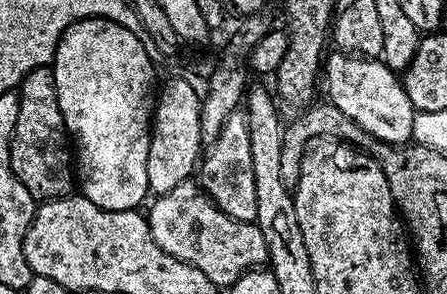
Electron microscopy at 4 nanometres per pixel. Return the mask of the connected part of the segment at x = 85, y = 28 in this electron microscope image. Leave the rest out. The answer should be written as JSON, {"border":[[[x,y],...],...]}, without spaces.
{"border":[[[83,18],[81,22],[72,23],[62,33],[62,38],[59,40],[58,47],[54,53],[52,65],[56,76],[56,96],[60,104],[60,112],[64,116],[64,124],[71,135],[78,134],[79,140],[82,141],[82,166],[80,162],[81,197],[92,200],[92,204],[96,204],[105,210],[138,210],[141,207],[141,202],[144,201],[143,203],[145,203],[150,194],[150,185],[148,184],[148,144],[150,143],[150,127],[156,101],[156,82],[154,86],[155,59],[148,56],[142,41],[128,28],[124,28],[107,18]]]}

